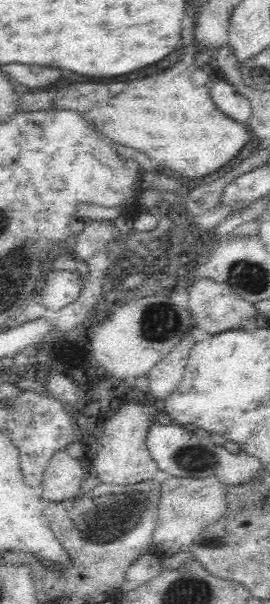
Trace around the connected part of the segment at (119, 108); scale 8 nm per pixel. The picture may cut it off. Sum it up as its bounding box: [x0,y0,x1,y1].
[17,48,254,182]

